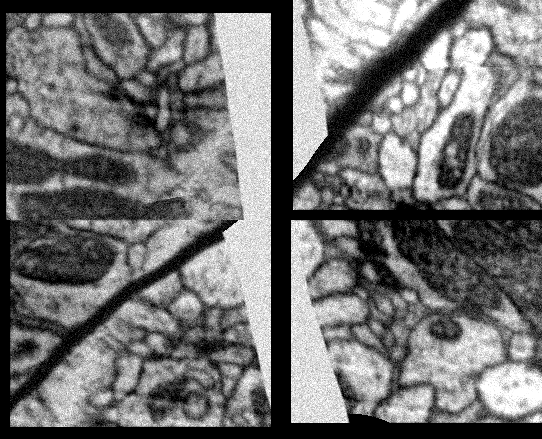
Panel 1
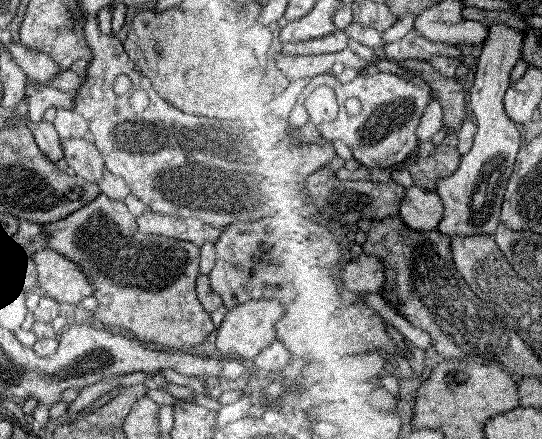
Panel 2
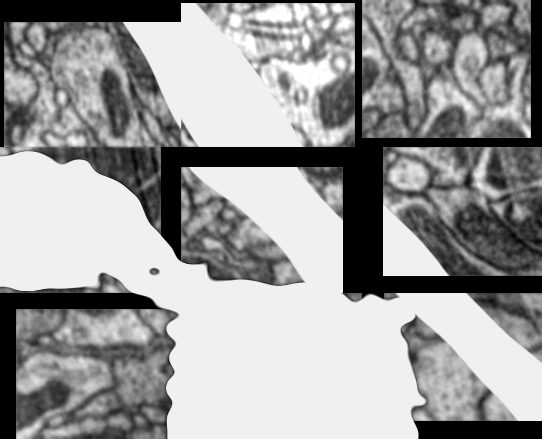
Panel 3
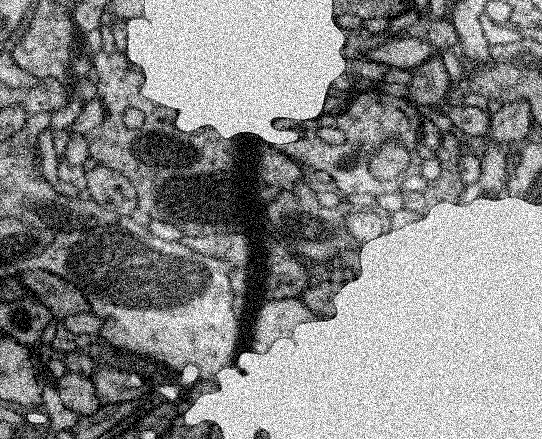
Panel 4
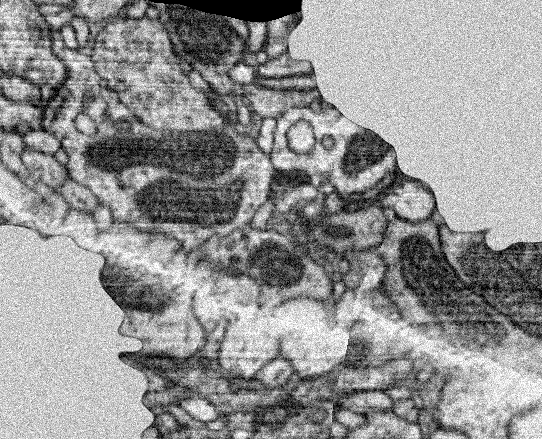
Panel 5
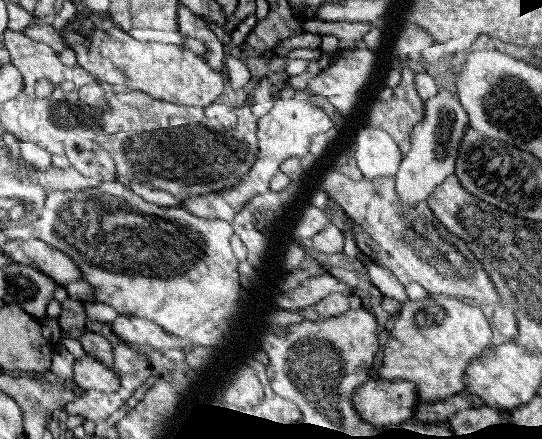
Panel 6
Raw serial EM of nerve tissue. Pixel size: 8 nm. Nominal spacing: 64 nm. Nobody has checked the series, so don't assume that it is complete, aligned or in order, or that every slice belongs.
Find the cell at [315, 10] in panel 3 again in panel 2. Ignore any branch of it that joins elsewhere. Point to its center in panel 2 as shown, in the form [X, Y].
[367, 14]

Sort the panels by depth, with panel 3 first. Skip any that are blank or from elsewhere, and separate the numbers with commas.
3, 5, 2, 1, 4, 6

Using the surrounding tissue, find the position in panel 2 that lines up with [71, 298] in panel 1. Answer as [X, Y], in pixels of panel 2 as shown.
[143, 307]

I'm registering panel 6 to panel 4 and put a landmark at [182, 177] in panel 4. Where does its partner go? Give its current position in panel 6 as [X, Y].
[145, 135]

